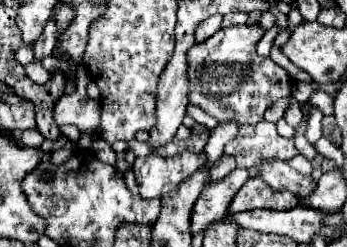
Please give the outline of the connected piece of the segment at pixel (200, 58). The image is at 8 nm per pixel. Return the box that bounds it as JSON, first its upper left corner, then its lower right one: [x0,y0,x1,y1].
[188,25,292,125]

